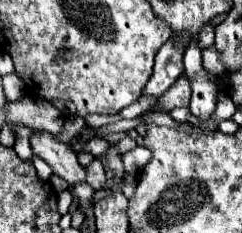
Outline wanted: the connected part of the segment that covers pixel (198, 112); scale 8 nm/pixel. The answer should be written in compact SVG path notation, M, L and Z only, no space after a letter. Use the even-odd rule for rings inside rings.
M189 44L183 60L185 60L185 74L187 74L187 78L191 80L191 86L193 86L189 110L199 120L209 120L213 110L215 110L215 104L217 104L217 90L215 90L215 84L209 80L211 74L205 72L203 66L201 66L199 44Z

